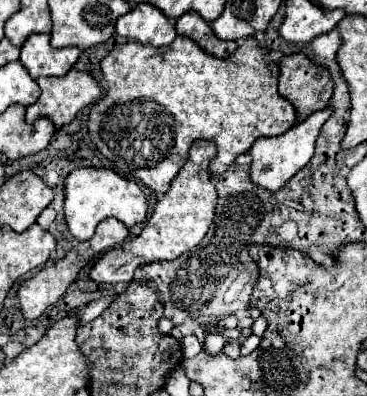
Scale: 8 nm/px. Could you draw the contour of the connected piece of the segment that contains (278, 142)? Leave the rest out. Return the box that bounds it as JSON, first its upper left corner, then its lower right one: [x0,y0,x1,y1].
[250,107,332,191]

